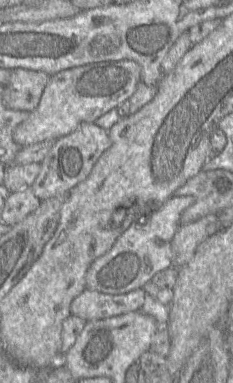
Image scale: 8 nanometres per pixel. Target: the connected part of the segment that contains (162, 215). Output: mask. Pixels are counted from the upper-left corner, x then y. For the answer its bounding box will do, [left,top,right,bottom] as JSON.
[86,196,194,294]

